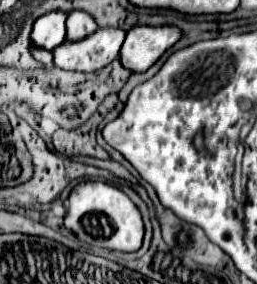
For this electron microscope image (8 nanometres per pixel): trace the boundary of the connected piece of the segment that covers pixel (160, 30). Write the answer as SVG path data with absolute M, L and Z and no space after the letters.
M139 25L127 31L125 43L121 47L121 61L127 69L139 73L147 71L169 47L181 39L183 31L177 25Z

